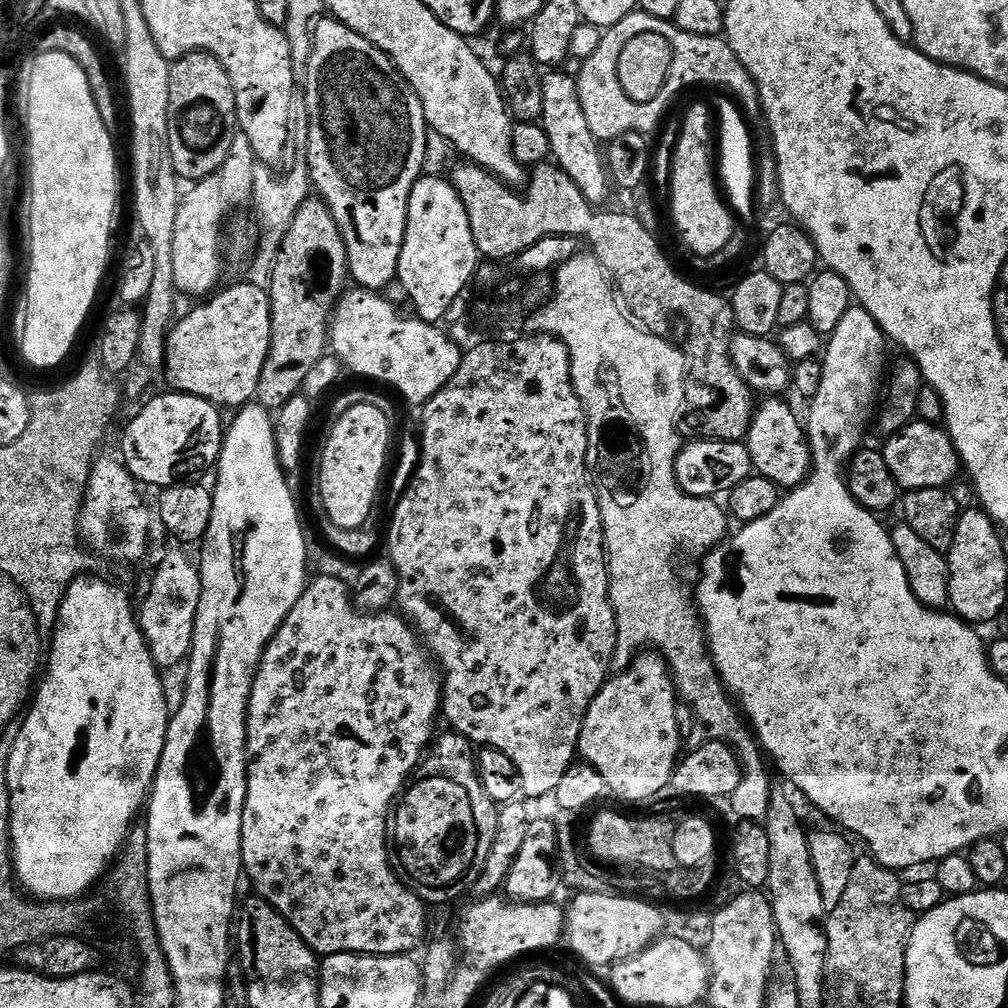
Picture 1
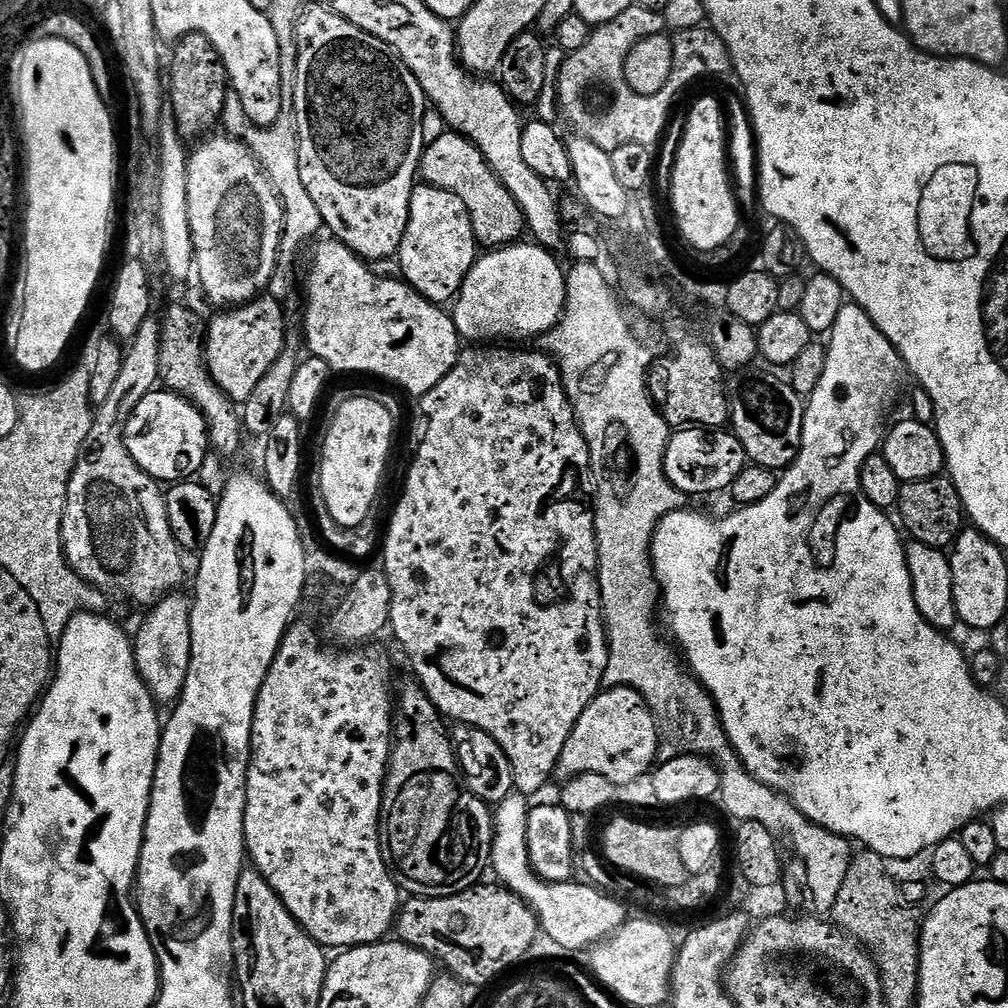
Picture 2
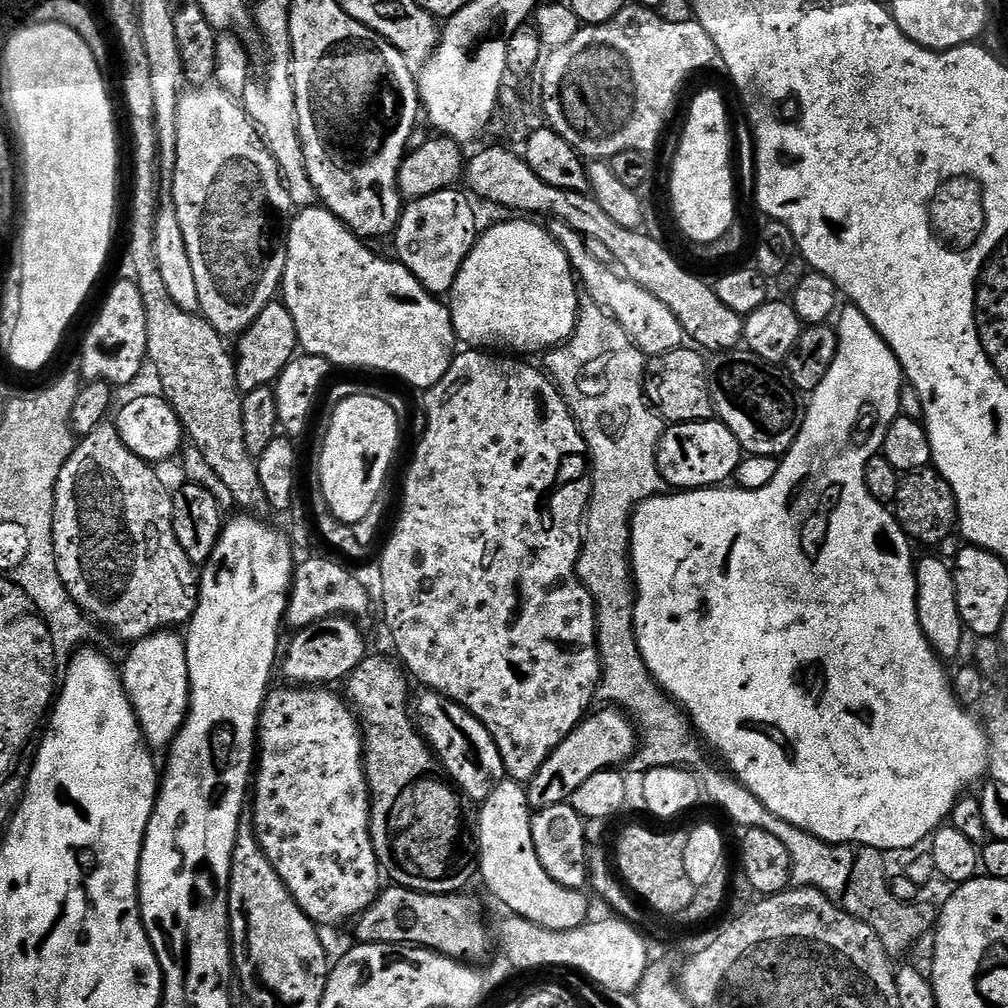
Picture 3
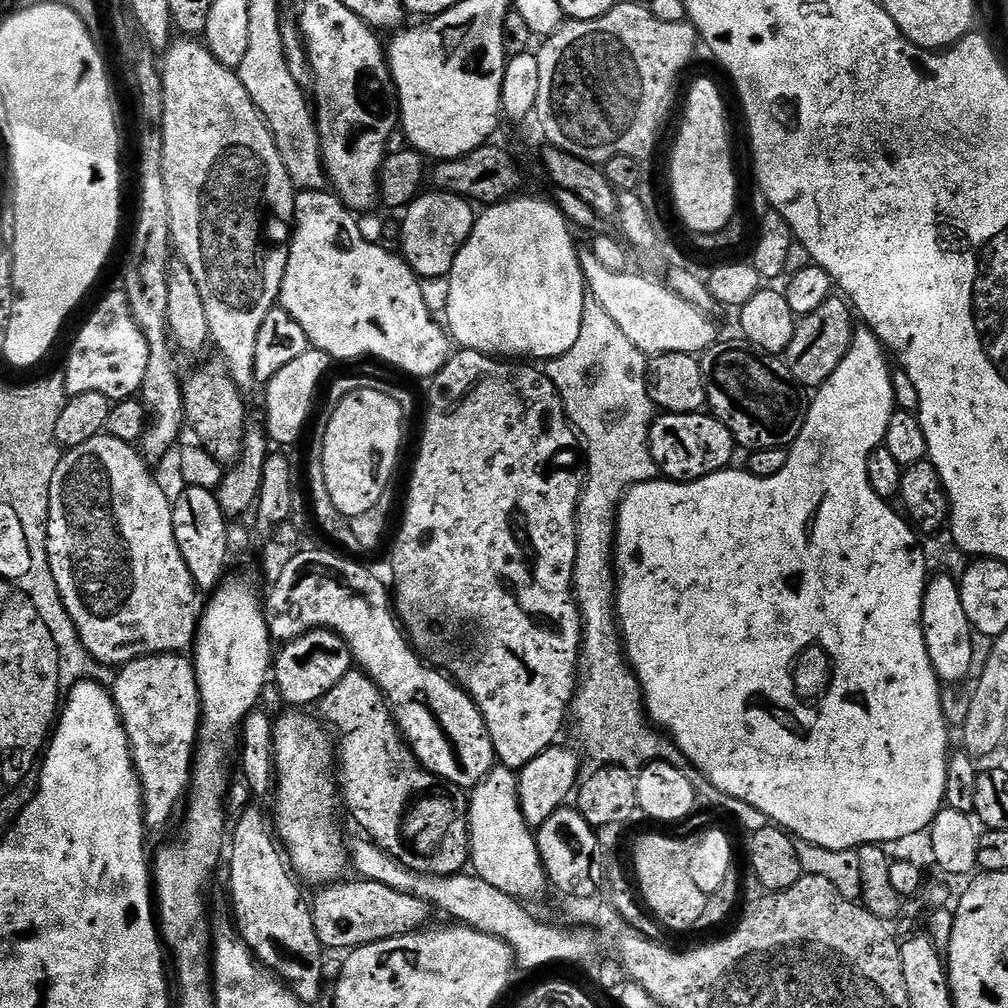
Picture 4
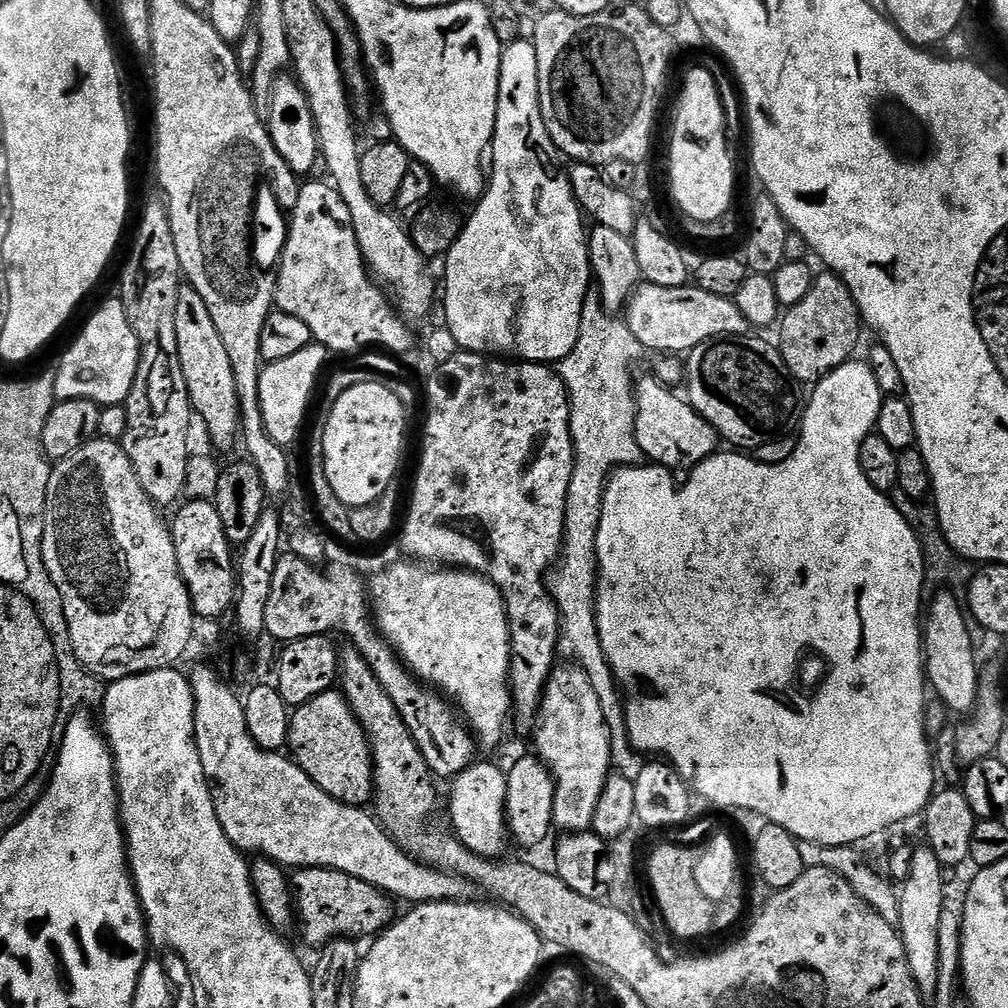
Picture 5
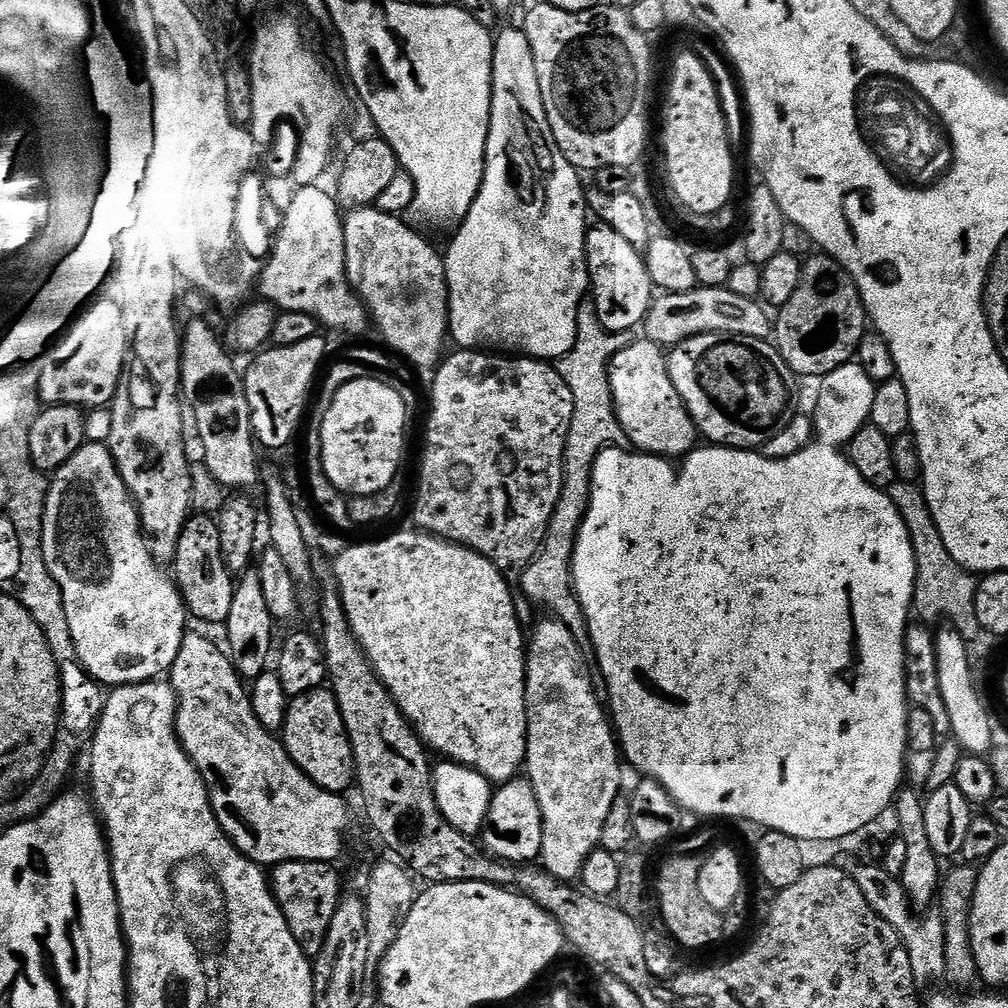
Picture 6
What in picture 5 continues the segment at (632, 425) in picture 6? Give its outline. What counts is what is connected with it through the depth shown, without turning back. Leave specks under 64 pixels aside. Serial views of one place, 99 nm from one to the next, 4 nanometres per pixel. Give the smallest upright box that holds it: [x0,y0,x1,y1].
[635,374,718,470]

